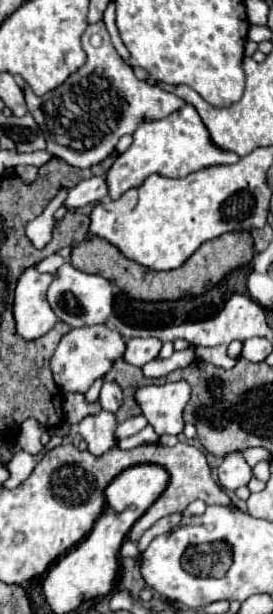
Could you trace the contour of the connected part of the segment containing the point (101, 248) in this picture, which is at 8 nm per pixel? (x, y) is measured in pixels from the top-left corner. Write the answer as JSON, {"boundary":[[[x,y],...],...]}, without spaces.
{"boundary":[[[225,233],[223,237],[217,237],[215,241],[207,241],[207,245],[201,245],[179,269],[173,271],[153,271],[147,269],[131,259],[127,259],[119,249],[115,249],[109,241],[101,237],[87,237],[71,251],[71,263],[85,271],[95,273],[101,277],[107,277],[109,281],[117,283],[127,295],[141,299],[141,301],[175,301],[189,295],[201,295],[209,287],[217,285],[227,273],[237,269],[239,265],[247,265],[255,255],[251,233]]]}

